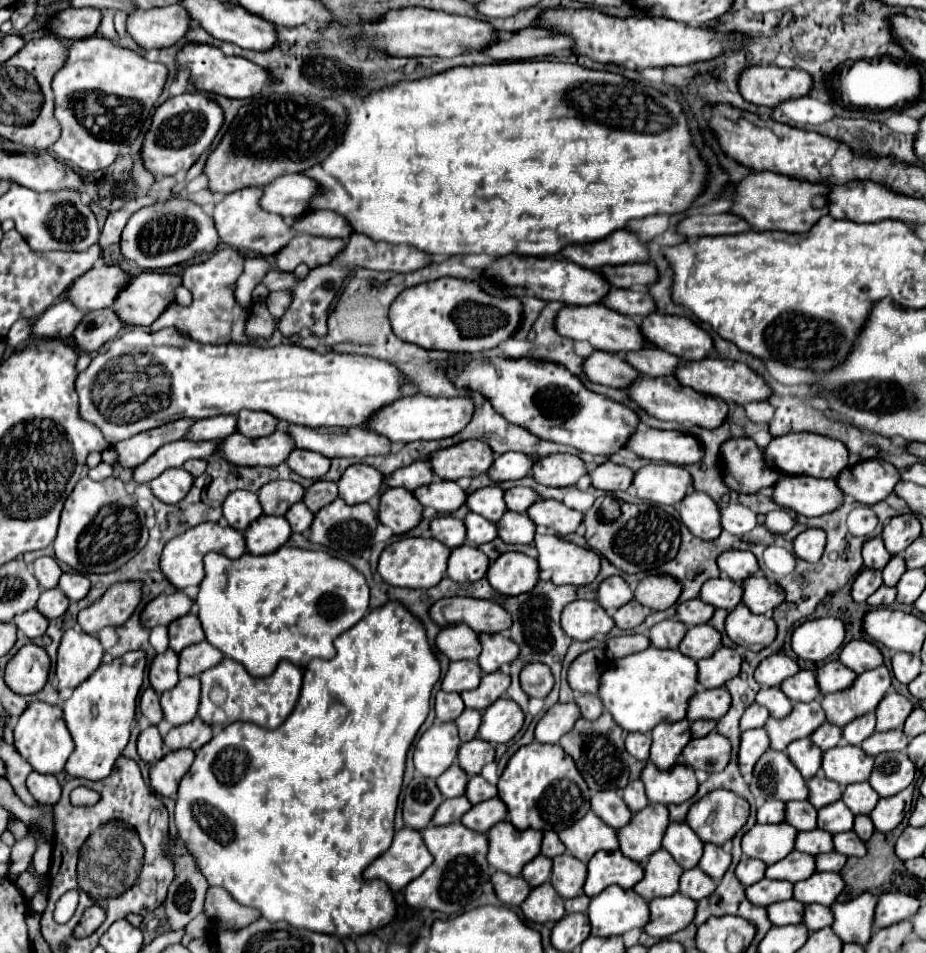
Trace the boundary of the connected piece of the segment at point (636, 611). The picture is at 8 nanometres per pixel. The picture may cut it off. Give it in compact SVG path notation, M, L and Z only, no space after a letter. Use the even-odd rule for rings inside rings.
M635 599L629 601L627 605L623 605L621 609L617 609L613 615L615 625L619 629L633 629L633 627L641 625L645 621L645 617L647 617L647 609L641 607Z

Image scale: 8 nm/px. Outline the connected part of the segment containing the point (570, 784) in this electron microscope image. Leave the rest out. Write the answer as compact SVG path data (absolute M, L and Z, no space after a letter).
M533 741L525 747L521 747L507 763L499 783L499 797L509 809L509 821L517 829L537 829L537 831L561 831L581 817L587 815L591 809L589 805L589 787L585 785L585 779L581 779L581 773L577 773L577 767L573 765L573 759L561 749L561 745L547 745Z

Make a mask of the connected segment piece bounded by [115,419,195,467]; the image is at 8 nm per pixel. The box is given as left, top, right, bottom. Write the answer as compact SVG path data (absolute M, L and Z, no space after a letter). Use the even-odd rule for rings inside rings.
M177 419L163 427L141 432L131 439L119 441L119 445L115 445L115 449L119 453L119 463L123 467L137 467L137 465L145 463L145 459L149 455L153 455L161 445L177 441L177 439L185 439L185 435L193 423L195 421L189 421L189 419Z

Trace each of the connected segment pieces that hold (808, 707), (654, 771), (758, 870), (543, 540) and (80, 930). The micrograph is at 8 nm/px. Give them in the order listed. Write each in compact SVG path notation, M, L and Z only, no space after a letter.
M819 701L813 703L795 703L793 713L785 719L769 717L765 729L771 739L771 749L783 751L791 741L809 737L817 727L825 723L825 711L821 709Z
M651 761L643 769L641 781L645 783L647 797L651 803L683 803L697 793L697 777L693 767L689 765L675 765L667 771L657 769Z
M743 857L741 863L737 865L735 875L739 877L739 881L741 881L745 887L749 887L749 885L753 885L753 883L757 883L757 881L761 881L761 879L765 877L765 875L763 875L765 869L767 869L767 865L765 865L763 861Z
M535 535L539 551L539 567L551 571L555 585L589 585L601 569L601 559L595 551L583 549L557 535Z
M97 903L91 905L81 915L81 921L77 923L77 927L73 931L73 937L89 937L89 933L95 933L103 921L105 921L105 909Z

